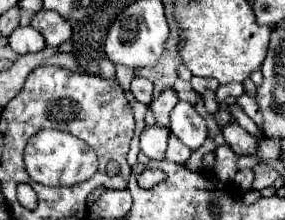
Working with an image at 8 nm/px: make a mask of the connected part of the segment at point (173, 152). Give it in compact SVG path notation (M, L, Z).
M173 133L169 135L169 149L167 149L167 159L173 163L185 163L191 157L193 149L183 145Z

